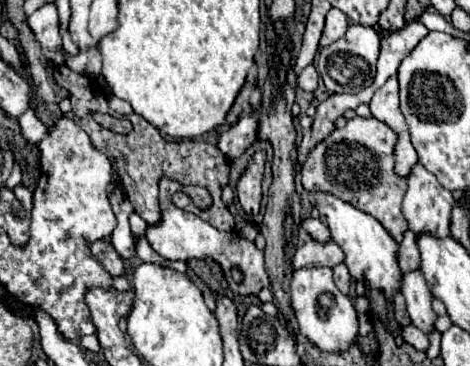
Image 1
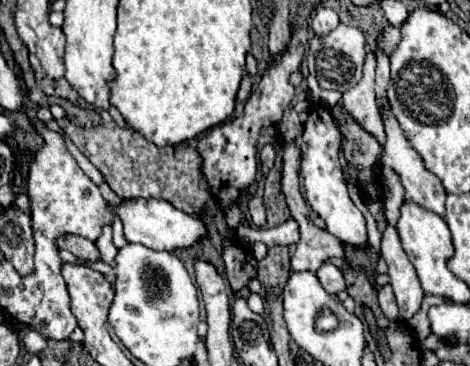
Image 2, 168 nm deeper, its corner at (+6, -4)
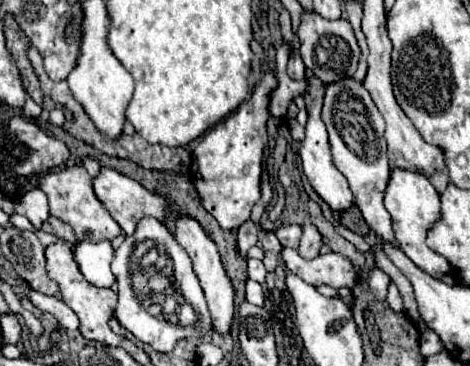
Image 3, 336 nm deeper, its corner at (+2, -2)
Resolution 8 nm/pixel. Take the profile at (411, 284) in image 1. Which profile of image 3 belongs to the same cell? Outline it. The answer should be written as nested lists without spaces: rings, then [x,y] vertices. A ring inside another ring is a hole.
[[[345,79],[333,85],[325,87],[325,103],[323,103],[323,123],[329,131],[331,141],[331,153],[337,169],[347,177],[349,187],[355,195],[355,205],[361,209],[363,219],[371,227],[371,231],[383,239],[385,243],[391,243],[393,247],[399,247],[391,223],[391,215],[383,205],[385,189],[391,177],[391,169],[387,163],[387,145],[385,145],[385,121],[377,107],[371,101],[371,95],[367,89],[357,85],[353,79]]]

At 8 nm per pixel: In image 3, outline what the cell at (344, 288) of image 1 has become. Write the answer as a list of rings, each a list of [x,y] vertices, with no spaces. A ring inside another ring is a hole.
[[[283,249],[281,255],[285,261],[285,267],[291,273],[299,275],[309,285],[315,285],[315,287],[329,285],[335,289],[341,289],[341,287],[351,289],[357,283],[353,265],[343,255],[327,253],[327,255],[319,255],[311,261],[299,257],[299,253],[295,249]]]

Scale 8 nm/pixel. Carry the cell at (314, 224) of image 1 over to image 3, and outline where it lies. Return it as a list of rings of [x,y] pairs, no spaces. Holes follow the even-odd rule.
[[[283,225],[283,227],[277,227],[273,233],[277,235],[277,239],[281,241],[283,247],[291,247],[291,249],[299,247],[299,239],[301,239],[299,225]]]

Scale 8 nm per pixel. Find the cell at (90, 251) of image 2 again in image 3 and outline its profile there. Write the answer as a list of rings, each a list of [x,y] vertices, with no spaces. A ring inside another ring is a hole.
[[[49,217],[49,219],[43,223],[43,231],[51,233],[51,235],[55,235],[55,237],[59,237],[59,239],[69,241],[71,245],[77,243],[77,237],[75,237],[73,229],[71,229],[67,223],[63,223],[61,219],[57,219],[57,217]]]

